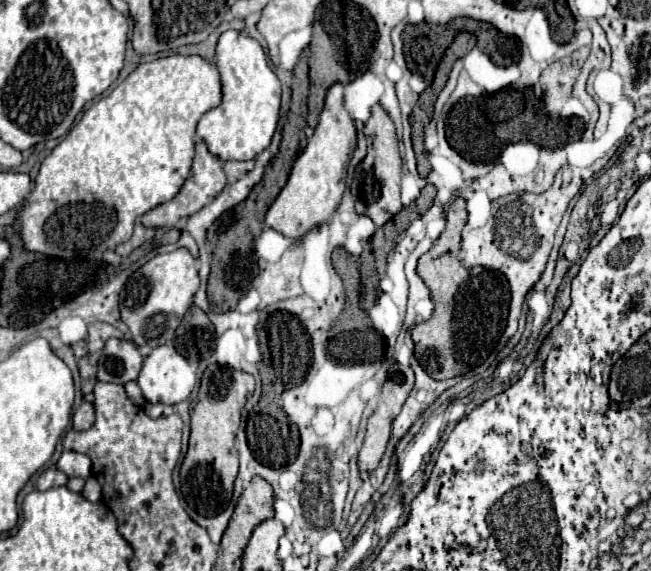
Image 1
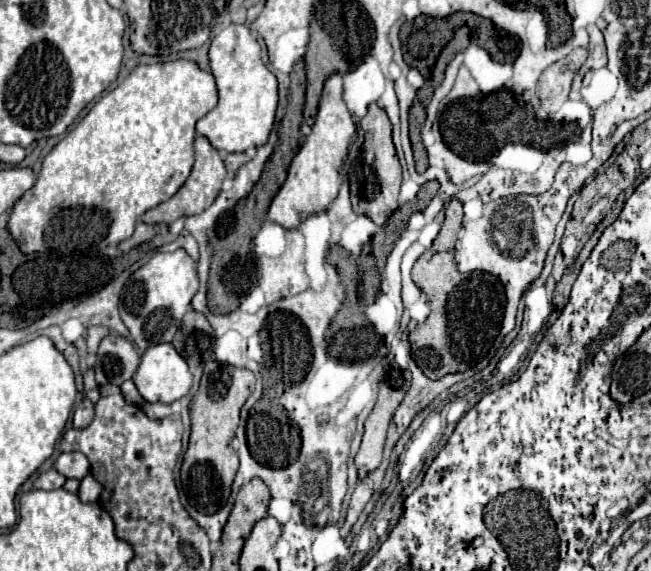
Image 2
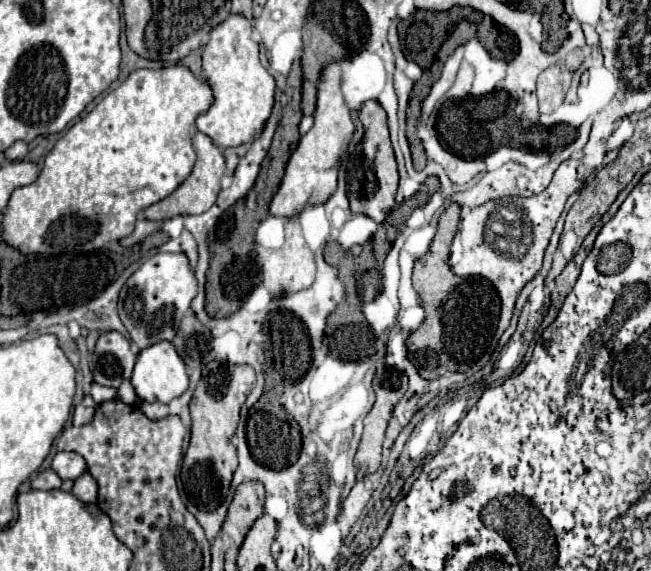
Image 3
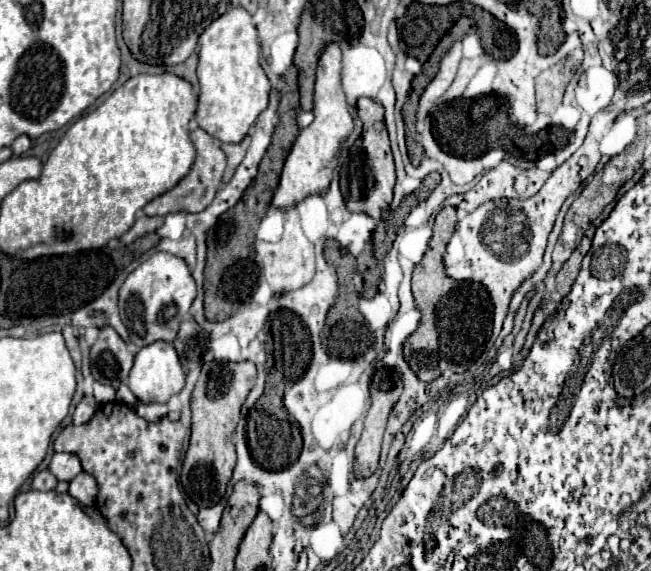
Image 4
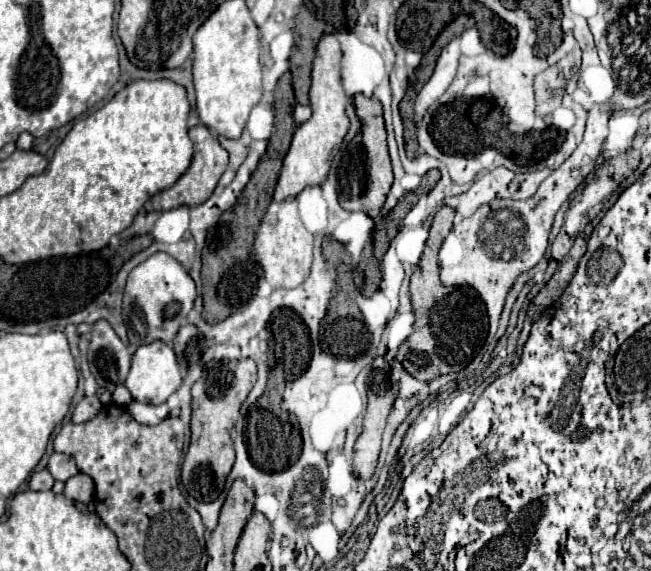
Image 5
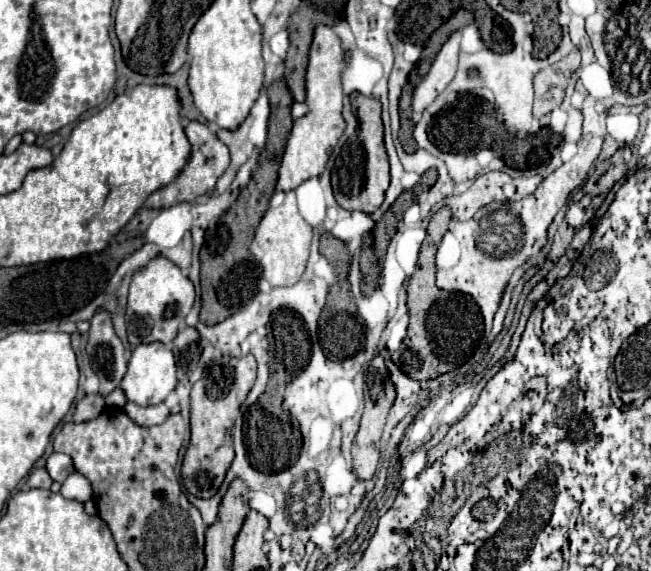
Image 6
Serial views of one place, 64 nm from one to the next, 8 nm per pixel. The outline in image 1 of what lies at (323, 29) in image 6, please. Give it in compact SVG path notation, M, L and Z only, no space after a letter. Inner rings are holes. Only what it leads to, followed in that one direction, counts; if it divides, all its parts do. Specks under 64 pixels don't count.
M334 82L326 92L326 102L320 112L318 126L314 128L312 138L308 138L306 148L294 160L286 186L282 188L282 192L266 212L266 226L296 240L302 238L312 226L328 222L336 206L340 204L346 186L344 182L346 166L350 162L354 146L356 146L356 126L348 116L348 110L344 108L342 84Z

